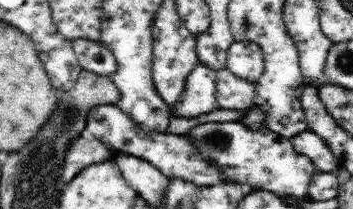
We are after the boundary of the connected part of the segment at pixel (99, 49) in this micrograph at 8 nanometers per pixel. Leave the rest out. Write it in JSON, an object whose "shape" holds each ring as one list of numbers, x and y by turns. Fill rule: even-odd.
{"shape":[[76,39,71,42,83,70,110,77,117,69,116,57,102,42,86,39]]}

